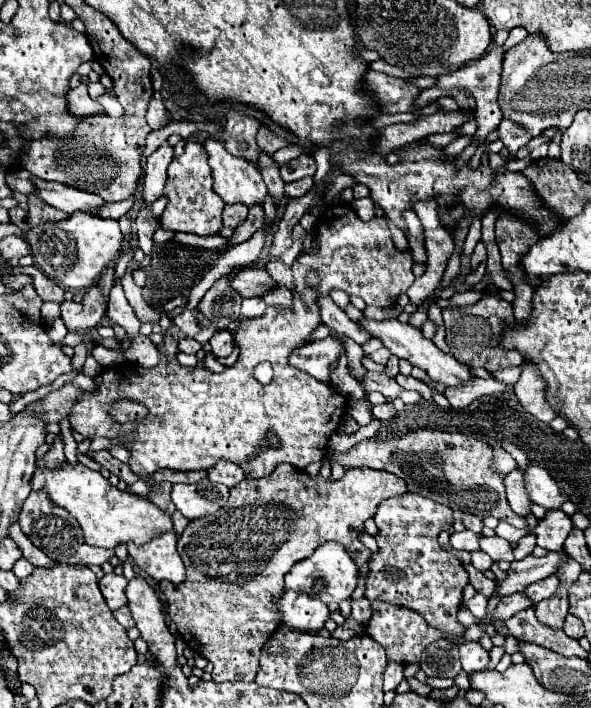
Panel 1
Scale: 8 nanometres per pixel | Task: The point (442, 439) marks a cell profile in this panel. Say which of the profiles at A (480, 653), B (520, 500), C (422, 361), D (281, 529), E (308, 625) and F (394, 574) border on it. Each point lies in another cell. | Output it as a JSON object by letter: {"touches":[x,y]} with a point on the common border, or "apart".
{"A":"apart","B":{"touches":[507,500]},"C":"apart","D":{"touches":[384,471]},"E":"apart","F":{"touches":[431,499]}}

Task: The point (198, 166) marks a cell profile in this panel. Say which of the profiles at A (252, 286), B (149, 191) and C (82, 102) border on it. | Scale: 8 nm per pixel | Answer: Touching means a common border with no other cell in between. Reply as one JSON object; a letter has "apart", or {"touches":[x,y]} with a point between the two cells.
{"A":"apart","B":{"touches":[166,175]},"C":"apart"}

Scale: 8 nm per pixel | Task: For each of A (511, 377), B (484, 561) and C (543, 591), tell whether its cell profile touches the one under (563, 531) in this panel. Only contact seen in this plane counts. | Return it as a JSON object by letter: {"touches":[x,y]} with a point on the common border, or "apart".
{"A":"apart","B":"apart","C":"apart"}

